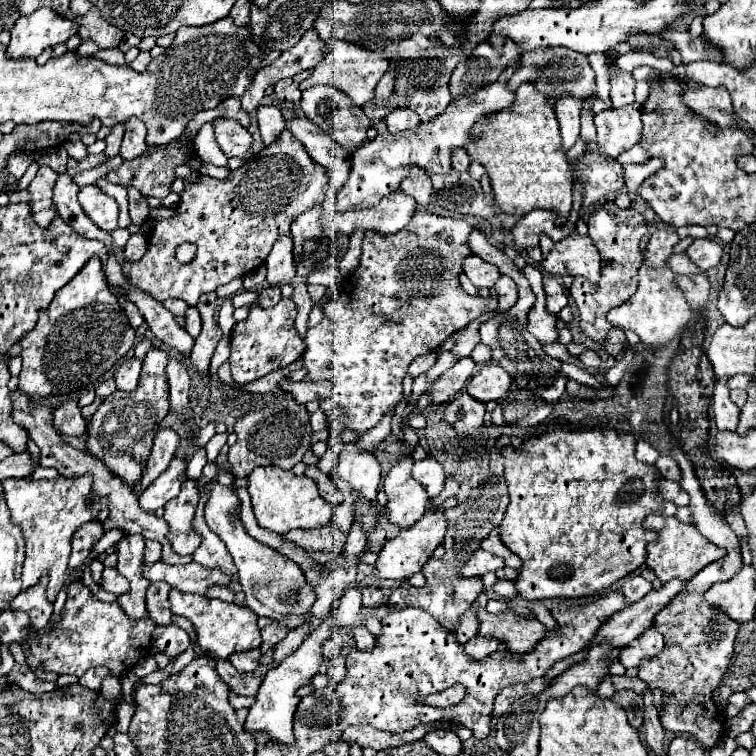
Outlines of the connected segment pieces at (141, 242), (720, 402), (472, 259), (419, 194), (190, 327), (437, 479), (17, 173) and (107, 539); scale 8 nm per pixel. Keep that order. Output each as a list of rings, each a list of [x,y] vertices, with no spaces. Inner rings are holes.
[[[133,234],[133,236],[129,238],[123,254],[125,254],[125,260],[127,260],[127,262],[137,262],[137,260],[143,258],[145,250],[147,250],[147,240],[145,240],[143,236],[139,236],[139,234]]]
[[[717,378],[715,394],[713,394],[713,410],[715,410],[715,424],[719,430],[735,430],[739,422],[739,408],[729,400],[729,378]]]
[[[467,256],[467,260],[463,260],[463,272],[475,288],[493,288],[501,276],[497,266],[483,262],[479,256]]]
[[[413,166],[411,168],[411,176],[401,182],[401,190],[405,194],[413,196],[421,206],[429,206],[431,204],[431,194],[433,194],[431,180],[417,166]]]
[[[195,306],[187,308],[187,312],[185,312],[185,330],[191,334],[191,338],[197,338],[201,332],[201,316]]]
[[[429,456],[429,458],[425,458],[425,460],[415,462],[411,474],[413,474],[413,478],[415,478],[423,488],[425,488],[429,500],[433,500],[435,496],[441,494],[445,474],[443,474],[441,464],[439,464],[435,458]]]
[[[15,152],[15,154],[11,154],[9,160],[7,160],[7,170],[9,170],[9,174],[11,174],[15,180],[19,180],[19,178],[25,174],[25,170],[29,168],[31,162],[33,162],[33,158],[31,158],[27,152]]]
[[[113,528],[113,530],[107,530],[103,536],[101,536],[101,540],[95,544],[95,552],[105,552],[107,548],[111,548],[111,546],[115,546],[121,538],[123,538],[123,534],[125,534],[125,530],[121,530],[121,528]]]

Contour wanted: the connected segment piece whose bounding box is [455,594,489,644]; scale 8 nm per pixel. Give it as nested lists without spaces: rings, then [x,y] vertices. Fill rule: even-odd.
[[[481,594],[481,596],[475,600],[475,604],[473,604],[467,612],[461,614],[459,626],[455,628],[455,636],[457,636],[459,644],[465,644],[469,638],[477,636],[477,632],[479,632],[479,616],[477,616],[477,612],[485,608],[487,600],[489,600],[487,594]]]

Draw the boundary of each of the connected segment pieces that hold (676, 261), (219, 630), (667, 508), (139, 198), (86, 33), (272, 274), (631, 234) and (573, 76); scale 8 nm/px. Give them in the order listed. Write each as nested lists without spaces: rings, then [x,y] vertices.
[[[673,254],[671,260],[667,262],[667,266],[675,272],[675,274],[701,274],[703,270],[697,270],[697,266],[687,258],[687,254]]]
[[[169,590],[171,612],[185,616],[193,622],[199,638],[199,646],[207,652],[217,654],[221,660],[227,660],[233,652],[253,650],[261,646],[261,630],[257,626],[257,614],[251,614],[247,606],[237,606],[233,602],[223,602],[215,598],[205,598],[199,594],[183,594],[181,590]]]
[[[555,428],[549,430],[537,438],[529,438],[521,444],[521,448],[513,448],[513,446],[505,446],[503,448],[503,458],[505,458],[505,480],[507,480],[507,488],[509,488],[509,506],[505,512],[505,518],[499,526],[501,530],[501,540],[503,544],[515,552],[521,560],[523,560],[523,568],[519,572],[519,578],[515,582],[515,588],[519,592],[519,596],[523,600],[543,600],[543,598],[581,598],[581,596],[591,596],[601,592],[603,588],[611,586],[613,582],[617,582],[619,578],[631,574],[633,570],[637,570],[639,566],[645,564],[645,556],[647,556],[647,540],[645,540],[645,530],[643,530],[643,520],[649,514],[665,514],[665,516],[675,516],[677,514],[677,506],[667,502],[665,498],[661,498],[659,494],[659,480],[661,474],[657,472],[657,468],[653,464],[645,464],[639,462],[635,458],[635,436],[627,434],[627,432],[619,432],[615,428],[577,428],[577,430],[565,430],[565,428]]]
[[[129,188],[129,214],[135,226],[143,226],[149,218],[149,204],[145,200],[143,194],[139,194],[139,190]]]
[[[91,6],[87,14],[83,14],[79,36],[83,40],[93,40],[99,48],[117,48],[123,40],[123,32],[107,24],[95,6]]]
[[[279,238],[271,248],[271,254],[265,260],[267,266],[267,284],[289,284],[295,276],[293,262],[293,238]]]
[[[605,202],[603,206],[599,206],[595,212],[589,214],[587,226],[589,226],[589,236],[591,236],[593,244],[597,246],[599,254],[601,254],[601,278],[599,278],[597,284],[591,284],[586,278],[577,276],[574,278],[569,292],[575,298],[577,308],[579,308],[579,328],[581,328],[581,332],[587,334],[595,342],[605,342],[607,340],[607,332],[613,328],[611,322],[607,322],[607,312],[611,308],[627,302],[637,290],[637,270],[643,264],[643,254],[641,254],[639,242],[647,234],[647,220],[645,220],[643,214],[639,214],[633,208],[625,208],[623,210],[623,208],[617,208],[615,202]]]
[[[541,48],[541,50],[525,52],[521,56],[521,62],[523,62],[521,68],[509,80],[511,90],[517,90],[519,84],[523,84],[523,82],[531,82],[547,98],[557,98],[565,92],[571,92],[575,98],[583,100],[591,92],[595,92],[595,72],[591,70],[587,56],[583,56],[579,52],[573,52],[569,48]]]

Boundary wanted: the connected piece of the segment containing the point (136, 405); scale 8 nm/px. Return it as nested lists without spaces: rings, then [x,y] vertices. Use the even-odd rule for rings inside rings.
[[[151,346],[143,360],[137,388],[129,394],[123,394],[123,390],[115,390],[111,396],[107,396],[99,410],[93,414],[87,430],[89,454],[105,462],[131,488],[139,482],[153,446],[153,438],[159,432],[159,424],[169,414],[169,384],[165,378],[165,364],[167,352]],[[127,428],[131,428],[131,438]]]

